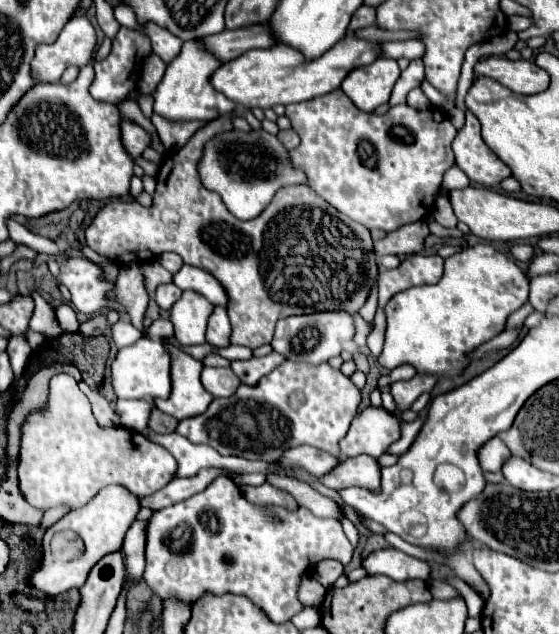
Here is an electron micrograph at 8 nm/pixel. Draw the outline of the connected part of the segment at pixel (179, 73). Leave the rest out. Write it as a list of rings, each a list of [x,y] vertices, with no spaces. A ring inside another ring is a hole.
[[[187,41],[181,47],[181,53],[167,65],[167,71],[153,93],[153,111],[167,121],[211,121],[223,111],[231,111],[237,105],[225,99],[209,85],[209,75],[219,67],[219,61],[213,59],[207,51],[199,49],[195,41]]]

